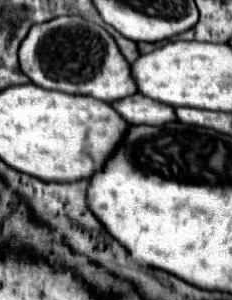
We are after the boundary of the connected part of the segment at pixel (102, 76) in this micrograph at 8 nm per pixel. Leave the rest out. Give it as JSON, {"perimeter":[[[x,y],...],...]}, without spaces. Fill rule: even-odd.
{"perimeter":[[[58,16],[50,22],[36,24],[20,46],[20,68],[40,88],[60,90],[66,94],[84,94],[104,102],[116,102],[120,98],[136,94],[136,82],[132,82],[132,66],[122,56],[114,38],[98,24],[80,16]],[[54,44],[54,74],[46,68],[44,50]]]}

